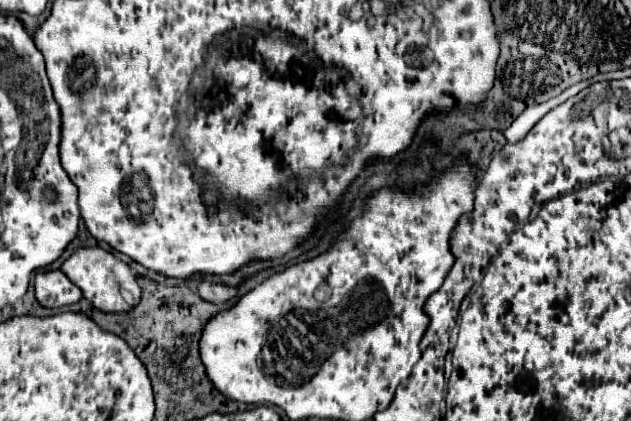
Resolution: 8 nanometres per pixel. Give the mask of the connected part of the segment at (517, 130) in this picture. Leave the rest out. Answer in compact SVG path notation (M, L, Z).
M582 80L580 84L574 84L574 86L570 86L566 92L562 92L560 96L556 96L554 100L548 100L546 104L538 104L538 106L534 106L534 108L526 108L526 112L522 112L522 116L518 116L518 120L514 120L514 124L504 132L506 140L508 140L510 144L522 140L522 138L530 132L530 128L532 128L542 116L546 116L552 108L560 106L562 102L566 102L570 96L578 94L580 90L584 90L586 86L590 86L592 82L594 82L594 80Z

